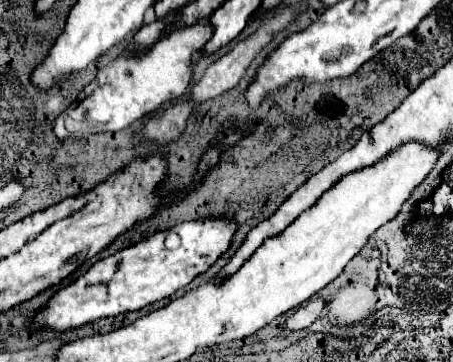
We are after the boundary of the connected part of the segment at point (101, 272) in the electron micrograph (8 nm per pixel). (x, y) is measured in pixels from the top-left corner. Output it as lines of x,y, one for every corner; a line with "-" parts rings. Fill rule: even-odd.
227,217
199,219
175,225
161,233
155,233
127,249
117,251
111,257
105,257
91,265
91,269
81,275
77,281
59,289
47,307
37,313
35,329
47,327
53,331
69,331
73,327
81,327
85,323
113,317
127,311
143,309
155,301
171,297
181,287
189,285
197,275
205,273
225,251
229,251
237,225
-
171,235
179,237
177,247
167,247
167,239

